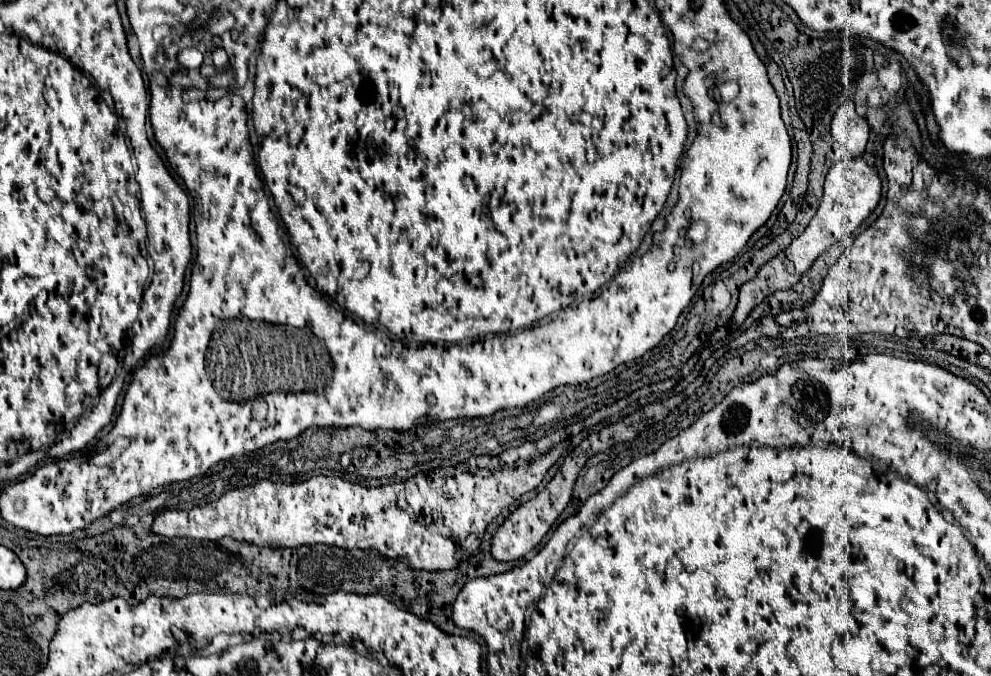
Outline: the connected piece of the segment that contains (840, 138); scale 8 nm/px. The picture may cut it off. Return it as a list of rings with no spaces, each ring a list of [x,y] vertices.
[[[844,102],[832,120],[832,136],[838,144],[846,148],[846,156],[860,158],[866,152],[870,126],[866,118],[856,114],[852,102]]]

